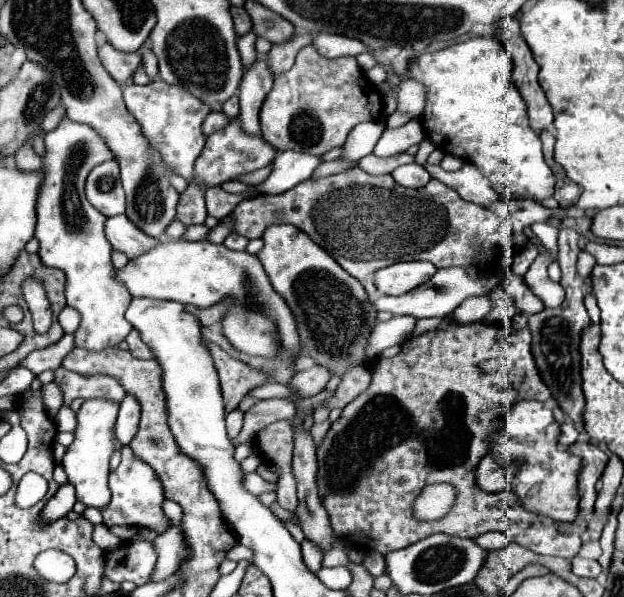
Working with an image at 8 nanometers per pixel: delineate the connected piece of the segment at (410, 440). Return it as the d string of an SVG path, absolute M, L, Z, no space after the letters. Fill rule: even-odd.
M455 323L447 331L441 333L423 333L407 343L403 349L389 359L379 359L373 371L371 385L357 395L349 405L345 405L339 421L331 423L323 443L317 447L317 485L323 507L329 513L331 525L337 537L351 539L365 549L375 549L381 555L387 555L397 549L405 549L433 533L449 533L459 537L479 537L489 531L503 531L511 541L531 549L541 555L557 555L565 559L573 559L581 549L581 535L587 529L587 517L593 513L593 503L597 499L595 483L607 463L607 455L597 447L597 443L587 441L567 447L571 455L581 459L581 467L577 471L577 491L579 495L579 513L573 523L553 521L551 517L541 517L539 513L527 511L523 503L517 501L513 491L501 493L485 493L477 487L475 471L479 461L491 451L491 435L503 429L503 419L513 403L523 399L549 399L549 389L541 383L537 375L537 367L533 359L529 359L529 329L525 329L525 351L509 353L507 345L497 343L495 355L495 337L497 329L489 323ZM487 359L499 359L497 373L479 373L479 363ZM403 467L415 469L415 473L401 473ZM427 483L453 483L457 487L457 503L453 513L437 523L421 523L411 517L411 505L415 493L421 491Z

